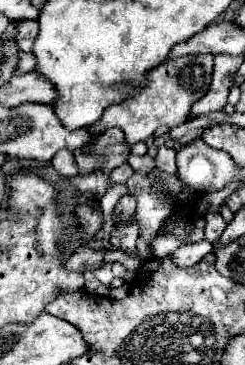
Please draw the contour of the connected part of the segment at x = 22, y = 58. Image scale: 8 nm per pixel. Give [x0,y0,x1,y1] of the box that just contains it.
[16,52,34,72]

